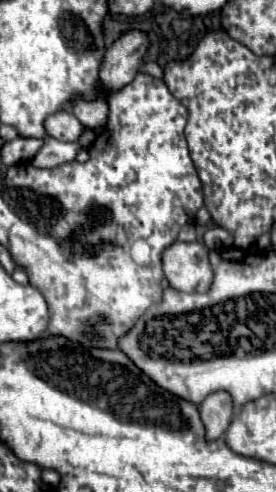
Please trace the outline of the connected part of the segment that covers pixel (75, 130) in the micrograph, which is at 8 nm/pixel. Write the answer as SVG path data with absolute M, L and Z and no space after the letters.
M57 111L45 121L45 129L49 137L59 141L77 141L79 135L85 131L81 121L71 111Z

